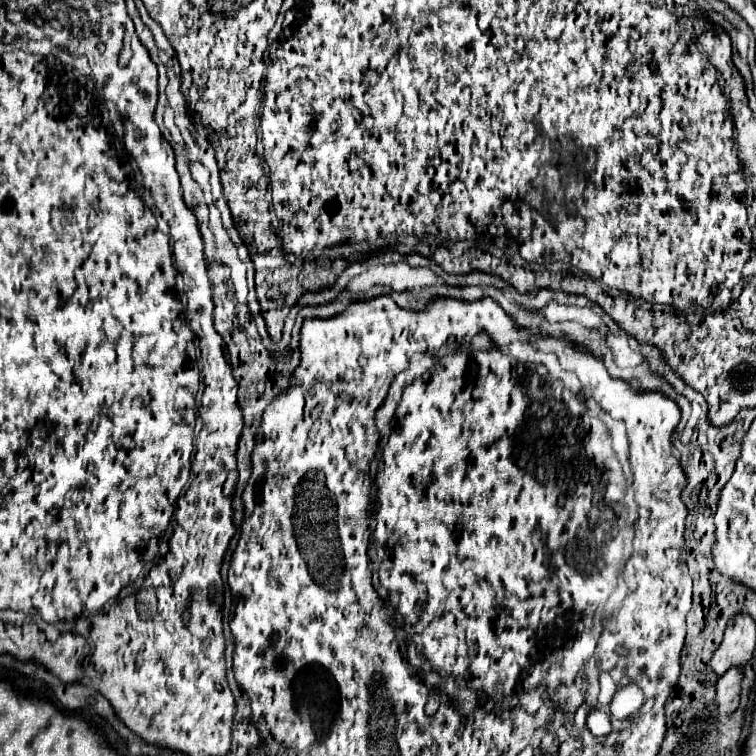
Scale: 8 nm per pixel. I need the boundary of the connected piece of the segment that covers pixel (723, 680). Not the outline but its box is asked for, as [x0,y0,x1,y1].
[715,669,741,719]

